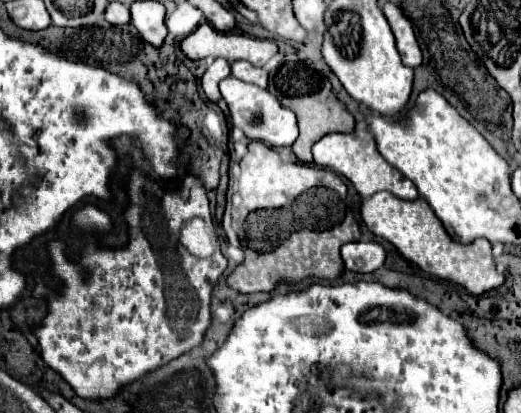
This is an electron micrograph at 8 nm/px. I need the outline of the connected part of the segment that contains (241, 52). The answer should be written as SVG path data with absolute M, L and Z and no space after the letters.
M202 23L182 41L182 51L190 59L224 57L234 63L238 59L250 61L252 65L264 67L270 57L278 53L278 45L270 39L256 39L236 33L216 31L210 23Z

